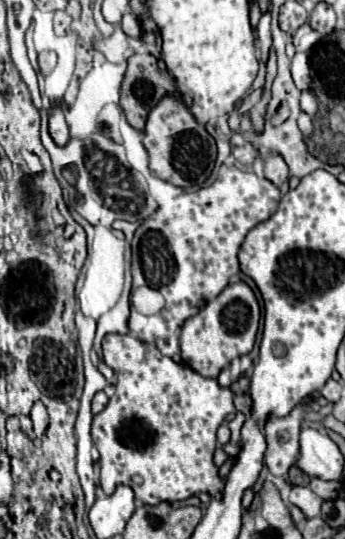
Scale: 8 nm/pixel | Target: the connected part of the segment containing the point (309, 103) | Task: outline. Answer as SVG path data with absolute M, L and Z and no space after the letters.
M302 91L300 107L302 107L302 111L304 111L304 113L308 113L308 115L312 117L312 115L316 113L316 109L318 109L318 101L316 101L316 97L314 97L310 91Z

